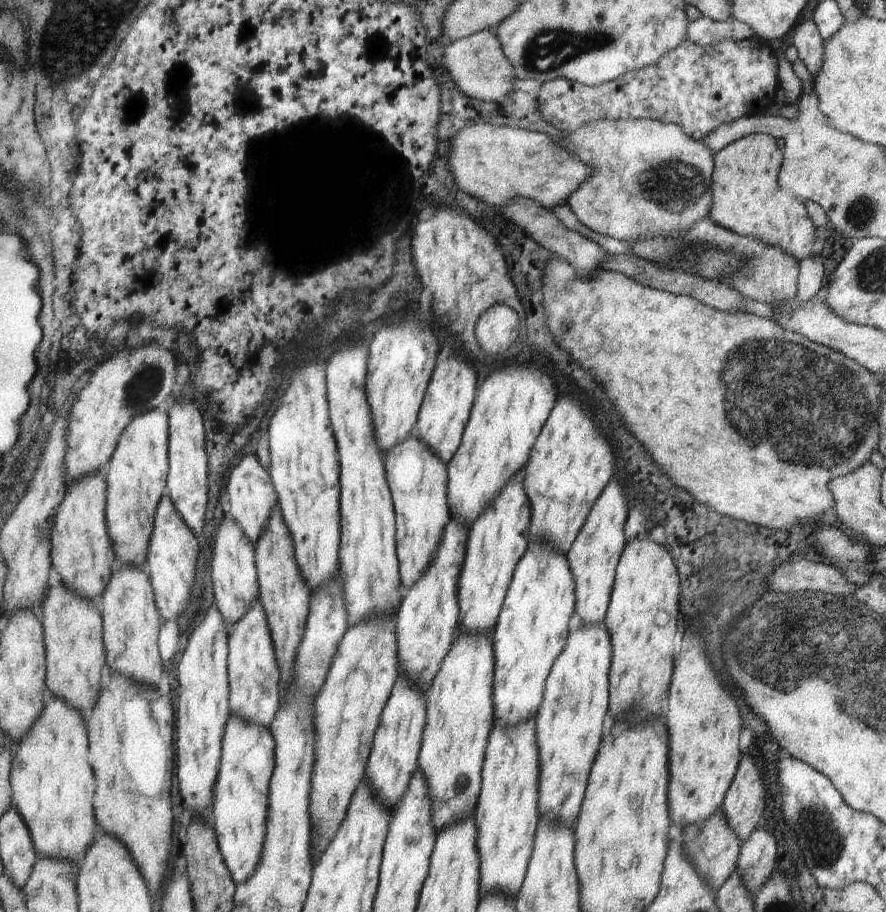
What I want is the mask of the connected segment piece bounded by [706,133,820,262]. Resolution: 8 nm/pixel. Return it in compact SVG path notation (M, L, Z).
M751 133L713 154L710 210L706 216L735 234L777 247L799 262L803 257L818 253L820 243L813 240L815 228L809 221L803 202L777 184L782 152L777 149L775 141L772 136Z

